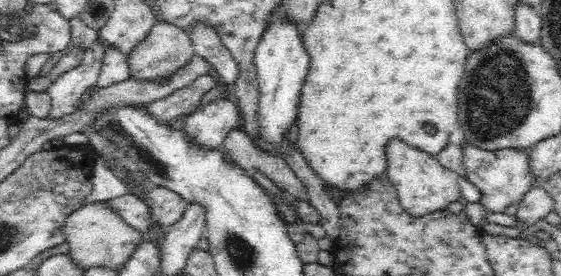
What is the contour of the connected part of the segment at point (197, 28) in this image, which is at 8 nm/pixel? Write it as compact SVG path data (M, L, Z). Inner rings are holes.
M196 22L190 29L193 51L210 62L226 84L234 84L240 68L231 51L222 44L218 32L204 22Z

